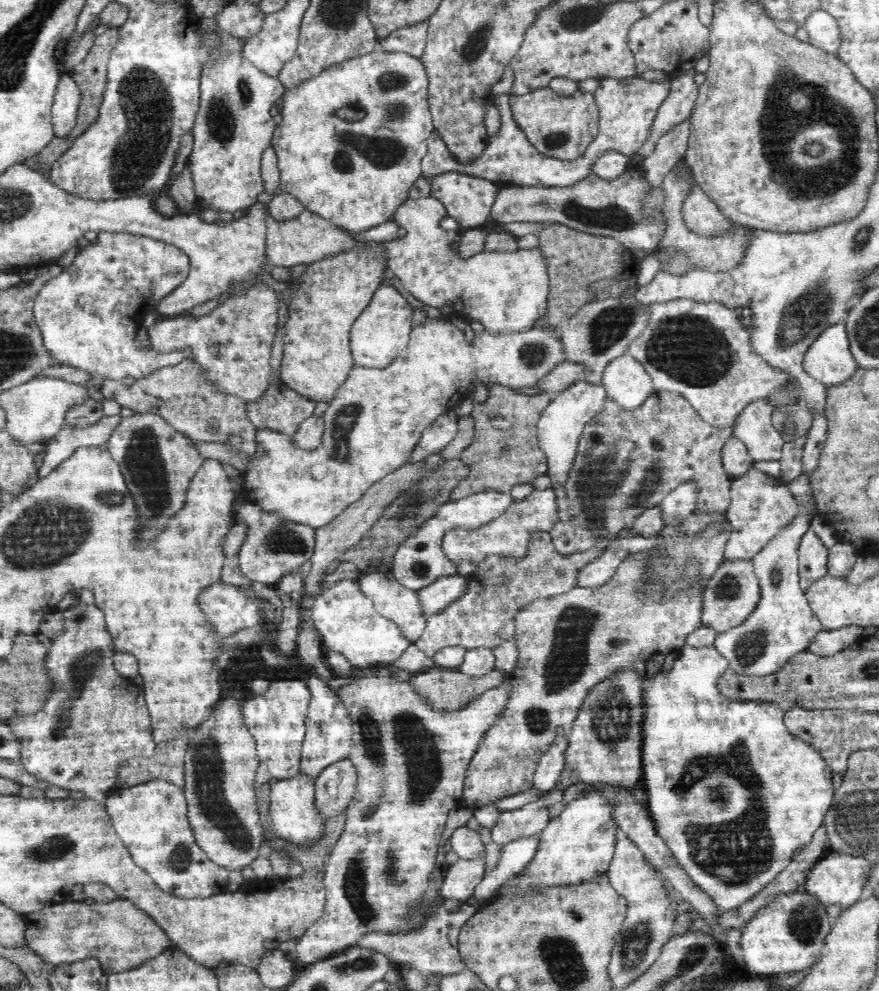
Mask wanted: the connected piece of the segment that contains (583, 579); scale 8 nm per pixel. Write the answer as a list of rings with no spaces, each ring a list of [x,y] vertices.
[[[606,548],[598,558],[579,568],[576,587],[594,588],[606,584],[622,561],[613,549]]]

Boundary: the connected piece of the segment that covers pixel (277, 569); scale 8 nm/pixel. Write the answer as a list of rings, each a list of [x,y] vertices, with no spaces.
[[[242,492],[238,497],[245,503],[234,515],[244,519],[247,524],[246,540],[238,551],[239,570],[254,582],[276,587],[282,576],[296,572],[311,560],[315,549],[315,530],[308,525],[294,523],[280,515],[264,511],[256,503],[245,499]]]

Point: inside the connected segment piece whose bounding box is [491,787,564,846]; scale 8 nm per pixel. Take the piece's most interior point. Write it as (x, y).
(531, 819)

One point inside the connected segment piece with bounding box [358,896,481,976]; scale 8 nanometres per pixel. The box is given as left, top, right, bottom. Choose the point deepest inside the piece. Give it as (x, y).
(433, 950)

